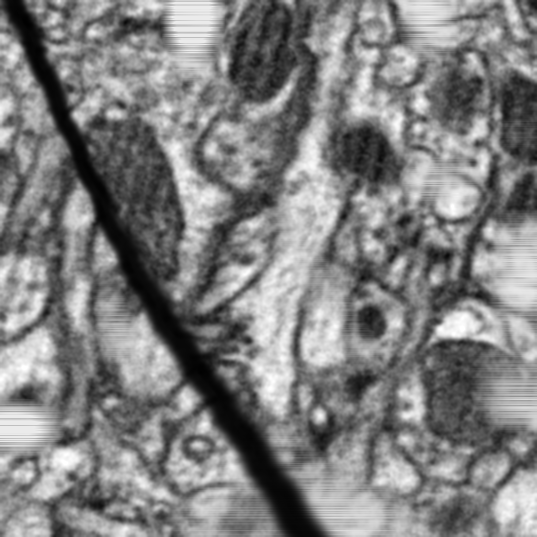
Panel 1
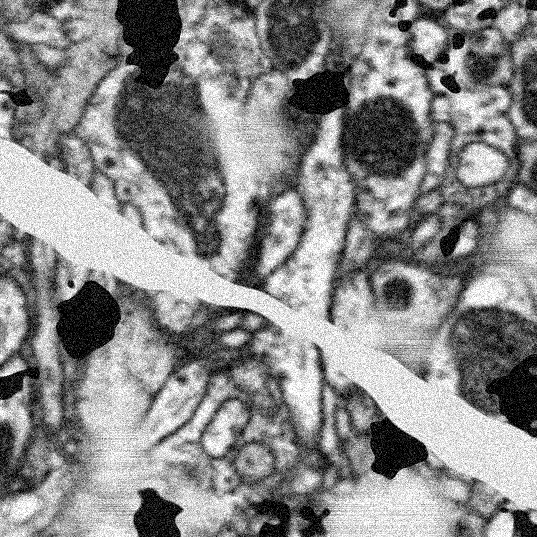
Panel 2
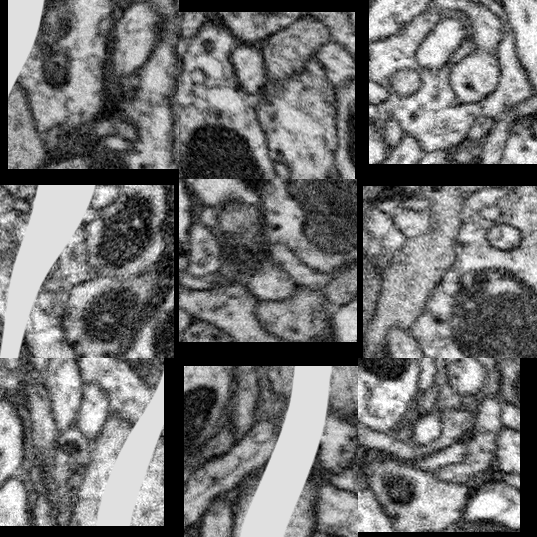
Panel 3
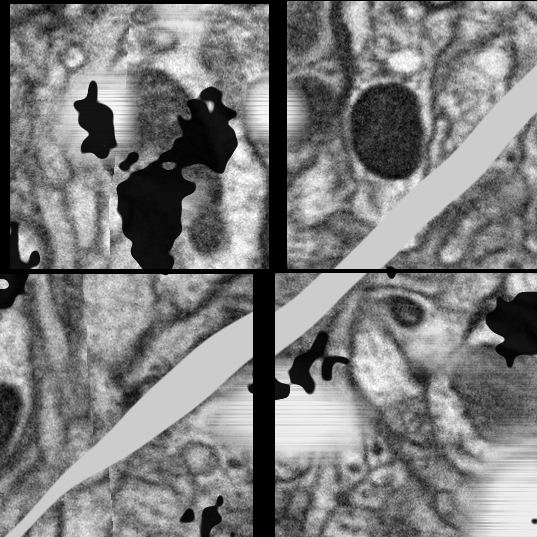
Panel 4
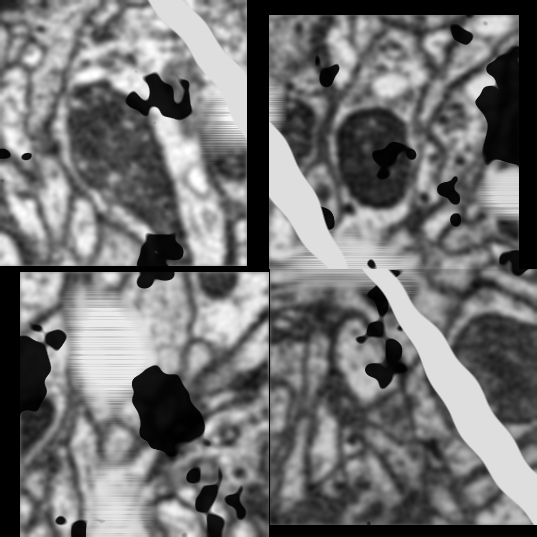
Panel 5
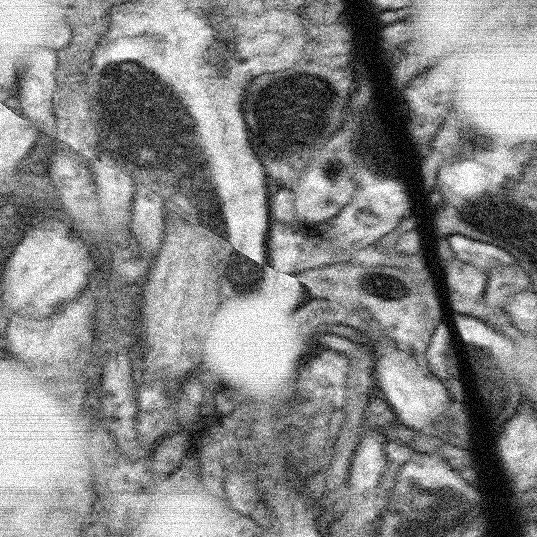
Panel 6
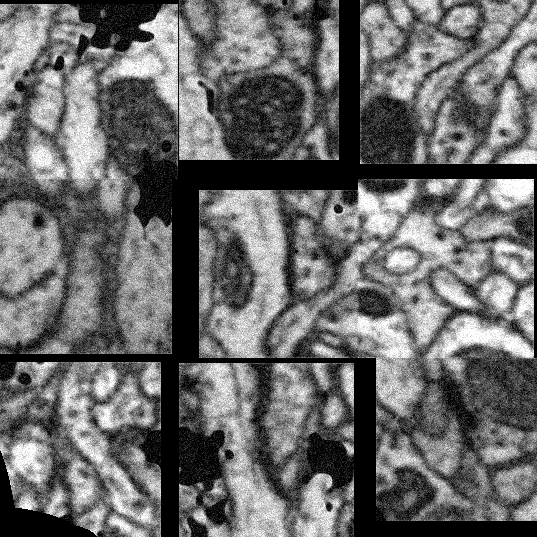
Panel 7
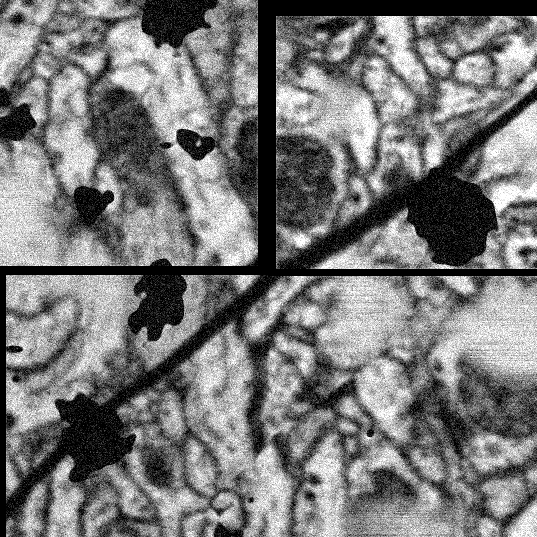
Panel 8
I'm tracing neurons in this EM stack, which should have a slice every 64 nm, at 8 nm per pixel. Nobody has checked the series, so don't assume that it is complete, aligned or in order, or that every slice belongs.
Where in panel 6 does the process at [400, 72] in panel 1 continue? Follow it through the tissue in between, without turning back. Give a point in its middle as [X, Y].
[394, 36]

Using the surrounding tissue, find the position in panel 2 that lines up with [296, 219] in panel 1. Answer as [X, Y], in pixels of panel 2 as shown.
[312, 206]

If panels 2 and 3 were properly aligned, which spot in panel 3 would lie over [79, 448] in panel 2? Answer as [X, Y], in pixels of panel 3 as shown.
[267, 417]

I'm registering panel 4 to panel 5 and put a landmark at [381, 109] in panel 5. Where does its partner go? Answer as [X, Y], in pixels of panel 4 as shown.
[396, 84]

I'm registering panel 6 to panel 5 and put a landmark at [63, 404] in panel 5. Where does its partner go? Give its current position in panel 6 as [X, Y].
[80, 401]

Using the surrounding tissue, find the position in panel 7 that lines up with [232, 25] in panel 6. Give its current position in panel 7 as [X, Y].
[207, 24]

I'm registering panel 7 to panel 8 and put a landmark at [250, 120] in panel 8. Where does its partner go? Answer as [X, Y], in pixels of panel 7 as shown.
[242, 83]

